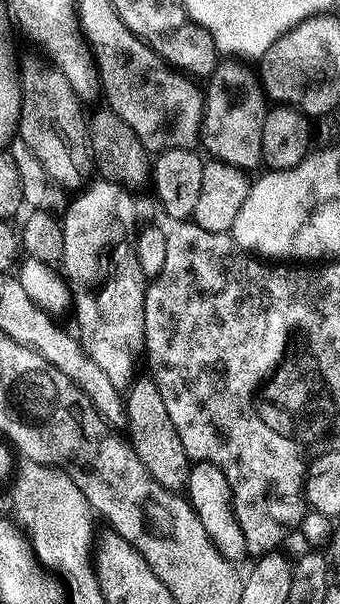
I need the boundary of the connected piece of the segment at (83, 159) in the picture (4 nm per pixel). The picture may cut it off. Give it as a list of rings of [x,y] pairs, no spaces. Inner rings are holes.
[[[45,56],[26,57],[17,62],[20,113],[17,136],[44,163],[48,175],[67,191],[76,191],[91,180],[95,172],[94,159],[86,139],[87,120],[82,117],[83,102],[72,91],[72,83],[61,71],[51,65]]]

